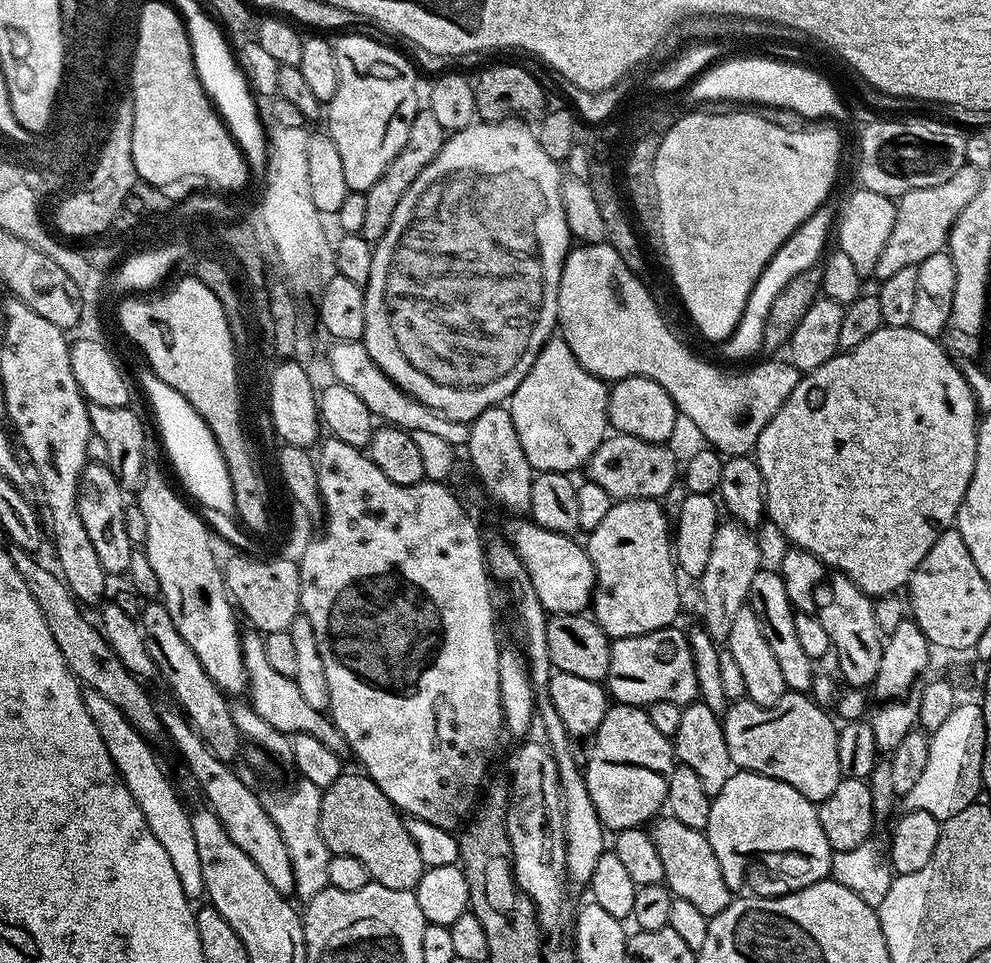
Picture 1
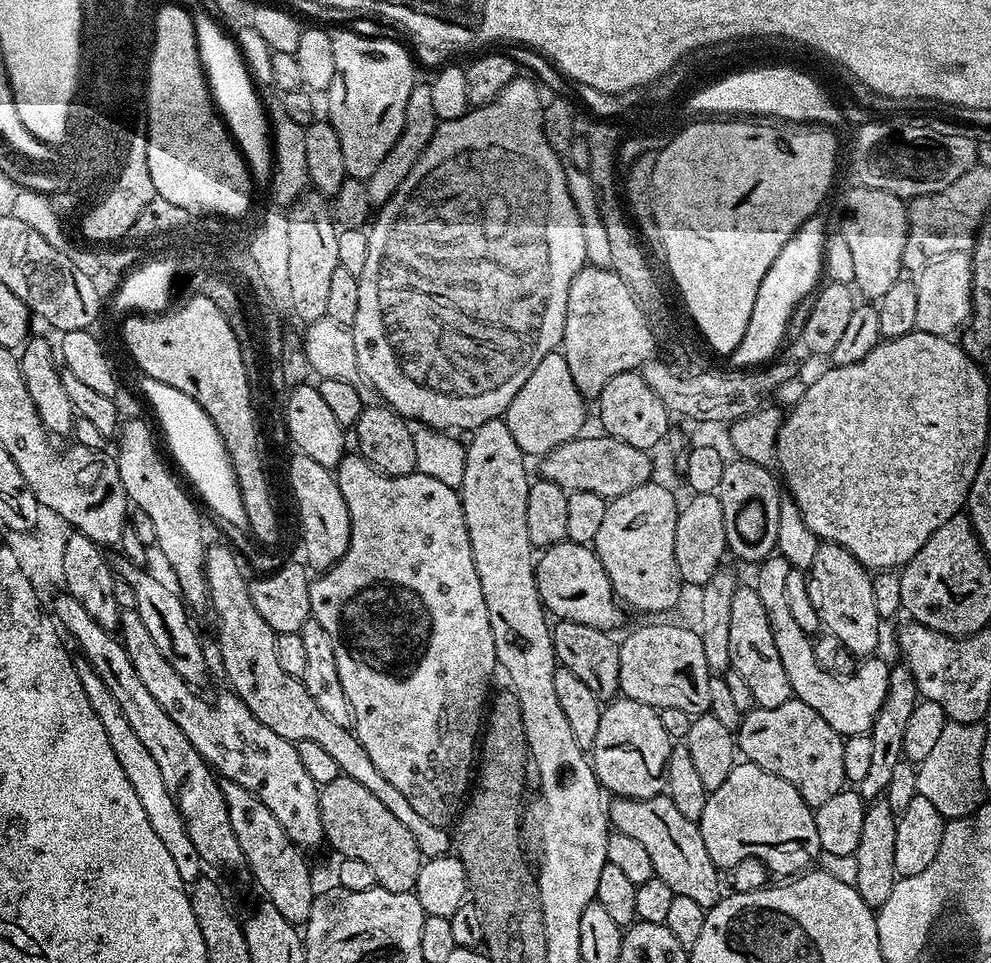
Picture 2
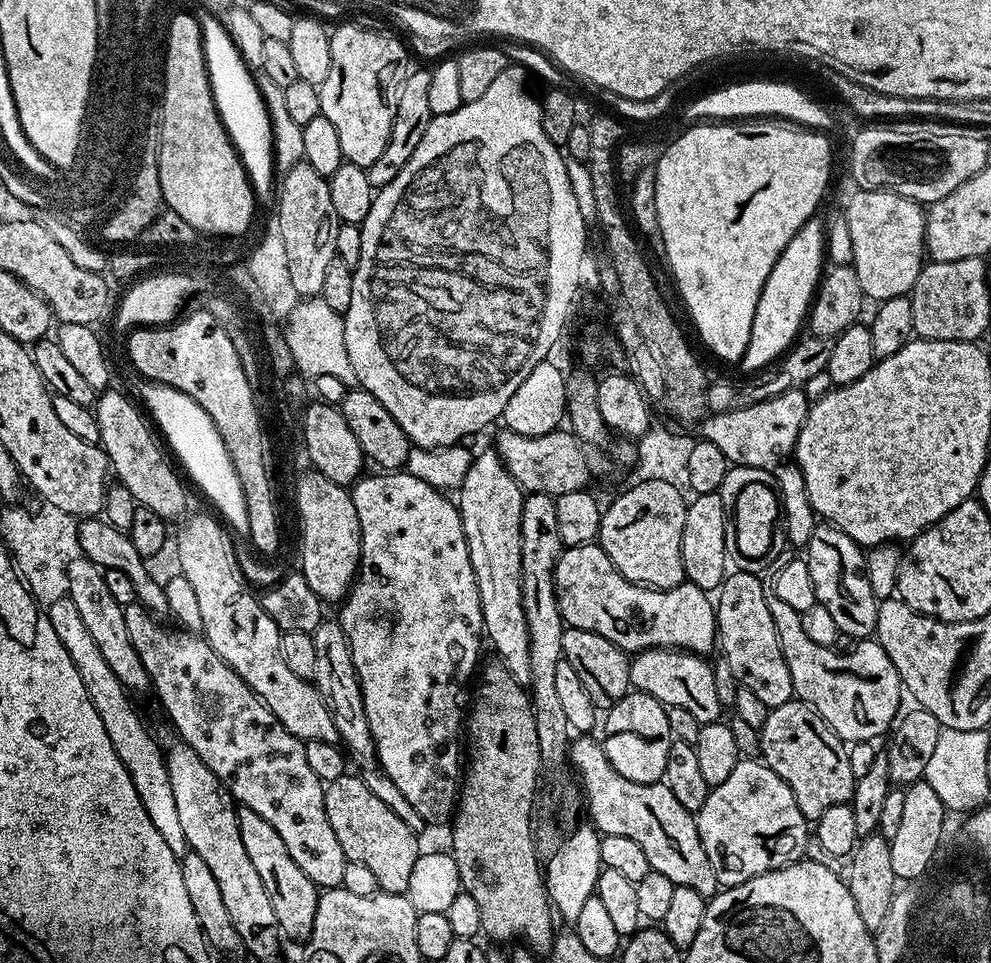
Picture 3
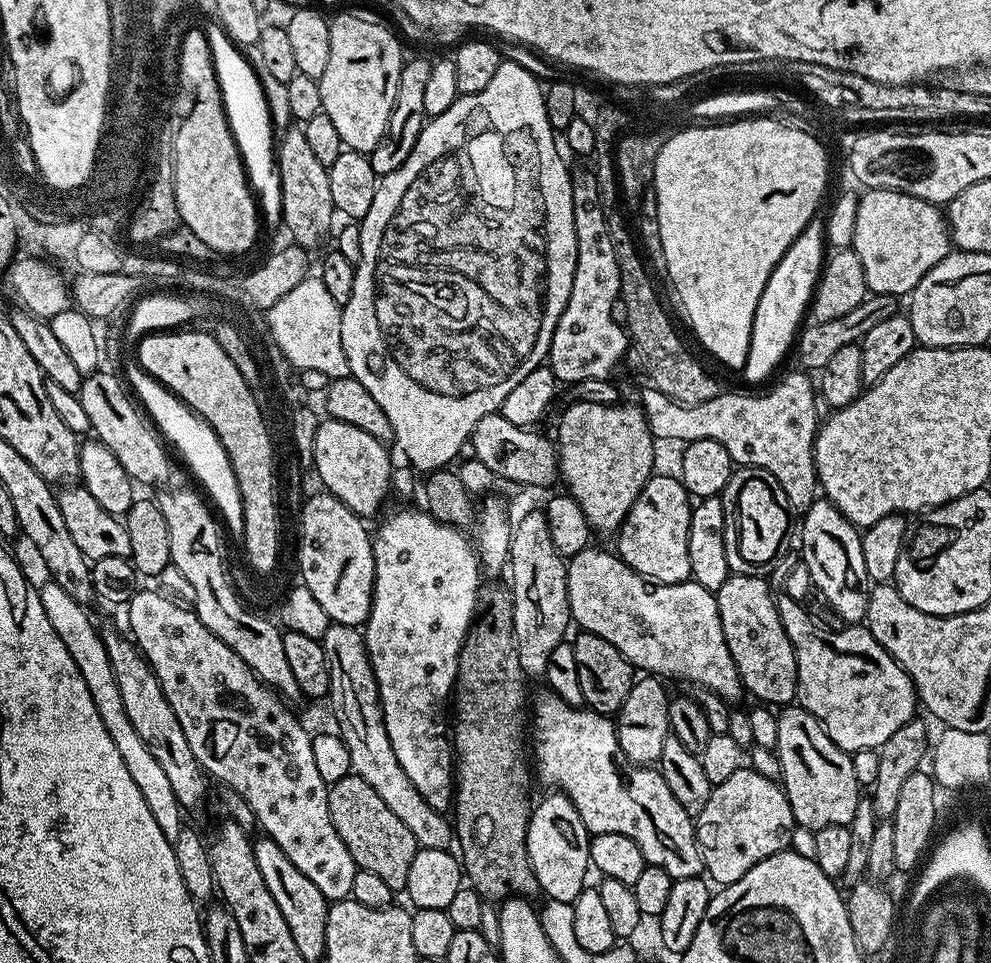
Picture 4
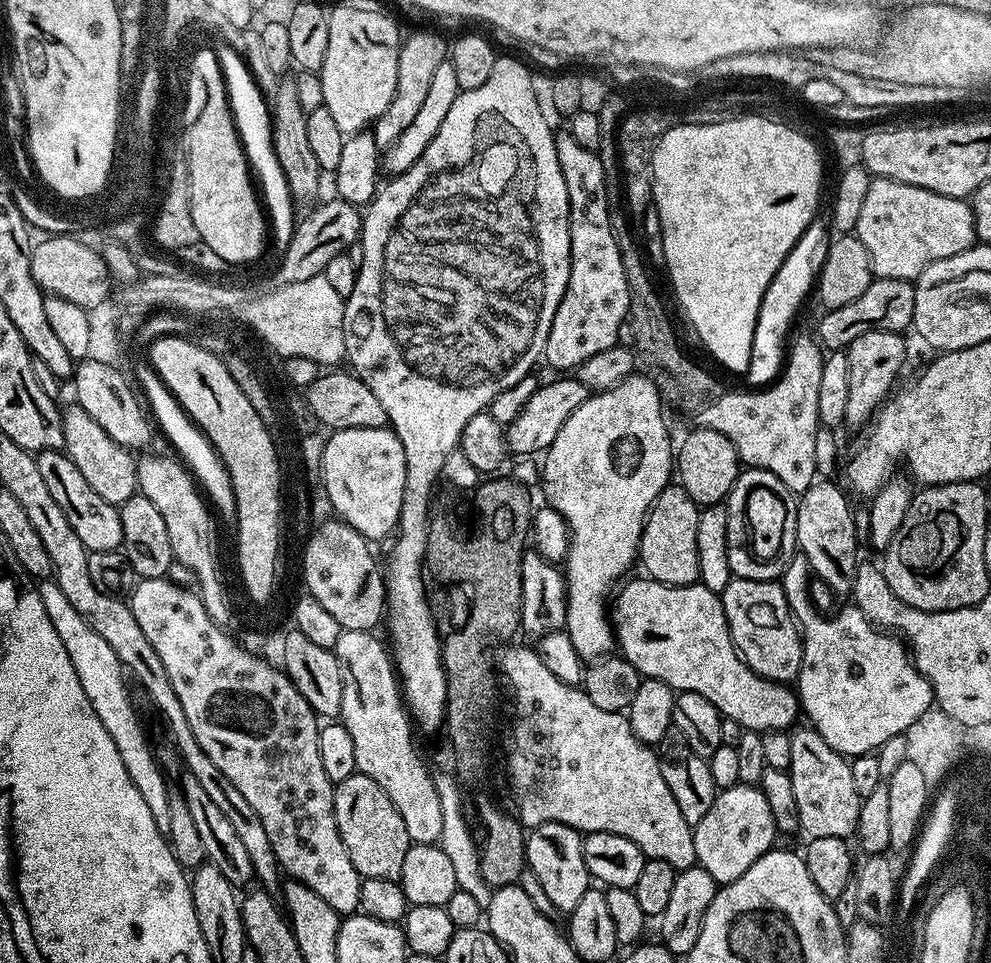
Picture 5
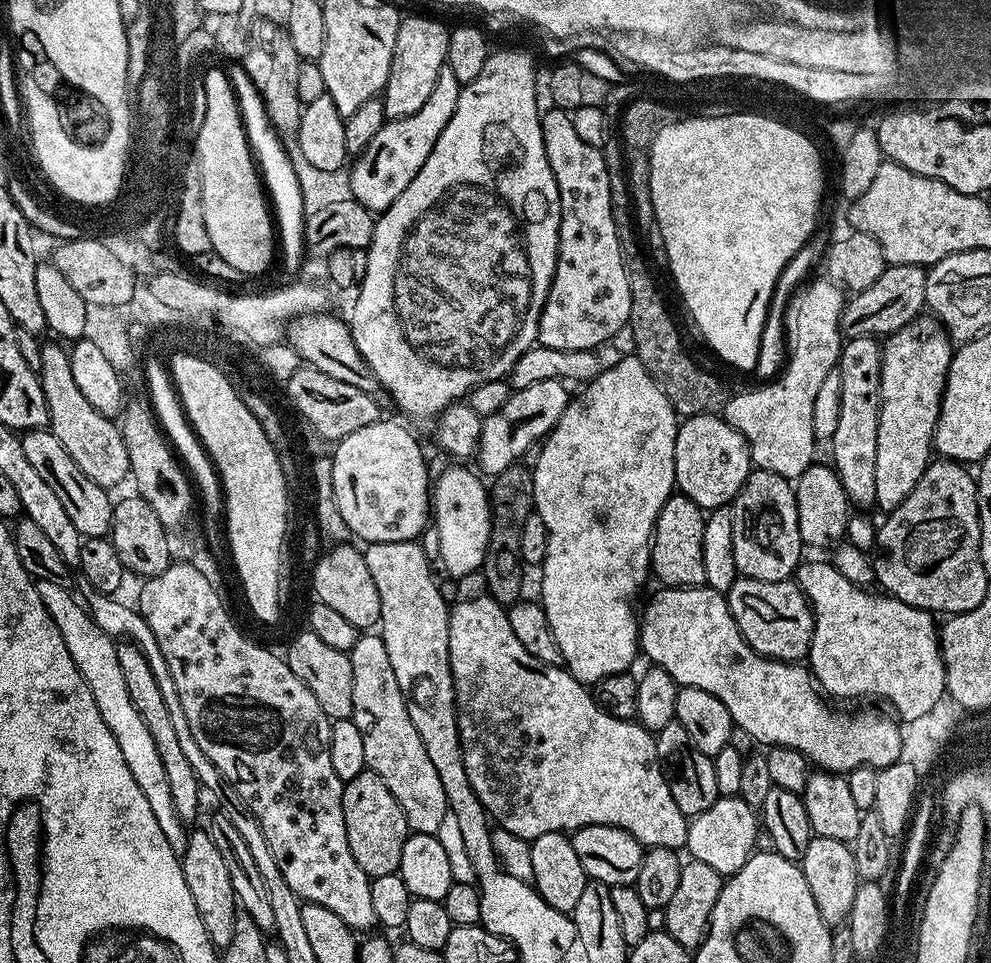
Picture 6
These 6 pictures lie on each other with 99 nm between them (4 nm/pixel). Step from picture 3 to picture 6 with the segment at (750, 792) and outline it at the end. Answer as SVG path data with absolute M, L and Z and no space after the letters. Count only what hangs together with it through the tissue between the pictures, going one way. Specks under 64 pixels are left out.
M739 795L720 796L710 810L702 810L702 814L689 819L687 855L698 862L706 862L706 866L718 870L720 876L730 877L742 870L757 847L756 828L758 832L758 812L755 807L748 805Z

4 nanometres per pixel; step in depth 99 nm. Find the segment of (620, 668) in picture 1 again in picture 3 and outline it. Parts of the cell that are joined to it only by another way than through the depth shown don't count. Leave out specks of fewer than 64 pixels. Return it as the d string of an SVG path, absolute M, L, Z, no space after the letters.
M661 646L658 648L646 648L643 652L637 652L631 657L628 669L630 670L630 678L632 679L631 687L638 692L645 692L654 698L658 698L660 703L668 708L681 708L682 710L690 710L690 714L694 714L694 718L698 718L701 726L706 724L717 723L721 719L720 712L722 713L722 705L718 698L718 686L714 686L714 674L712 673L712 664L709 661L704 661L700 656L691 656L688 652L671 652L671 647Z

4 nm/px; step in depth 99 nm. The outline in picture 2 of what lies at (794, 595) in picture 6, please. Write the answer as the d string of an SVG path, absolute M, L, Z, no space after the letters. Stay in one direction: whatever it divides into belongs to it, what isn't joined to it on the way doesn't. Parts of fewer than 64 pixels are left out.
M752 586L737 587L734 598L730 598L730 658L730 667L738 670L750 685L756 707L773 708L793 699L790 678L786 678L782 658L778 658L778 649L774 646L774 634L770 634L770 618L766 618L762 598L758 598Z

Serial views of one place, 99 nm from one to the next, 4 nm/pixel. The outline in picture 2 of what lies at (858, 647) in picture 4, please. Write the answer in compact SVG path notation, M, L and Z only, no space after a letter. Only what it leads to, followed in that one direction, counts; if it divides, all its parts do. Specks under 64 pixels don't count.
M778 554L770 555L759 561L757 568L760 569L756 572L754 587L758 598L762 598L766 618L770 618L770 634L774 634L774 646L778 649L778 658L782 658L786 678L790 678L793 697L810 706L810 710L814 710L822 718L826 718L826 722L835 732L840 733L841 737L867 733L878 710L882 710L882 702L888 693L889 665L884 665L882 661L876 660L877 658L868 658L861 663L864 665L857 672L852 672L841 680L834 673L827 672L812 649L810 636L799 628L790 614L785 595L786 576L789 572L786 558Z

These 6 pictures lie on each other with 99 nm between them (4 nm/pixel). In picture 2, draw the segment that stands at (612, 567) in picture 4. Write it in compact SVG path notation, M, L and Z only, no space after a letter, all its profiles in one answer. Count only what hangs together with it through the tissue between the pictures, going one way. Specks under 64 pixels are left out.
M569 539L552 544L539 553L535 566L540 600L553 617L582 622L582 626L594 626L606 633L623 626L625 609L612 595L610 578L589 545L576 544Z

